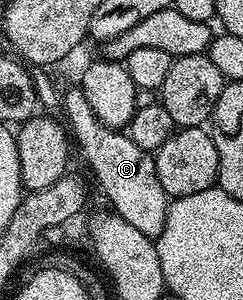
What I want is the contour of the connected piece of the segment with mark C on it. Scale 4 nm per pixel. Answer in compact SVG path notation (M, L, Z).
M75 86L68 92L62 93L61 112L67 115L66 123L69 125L70 135L78 151L79 148L83 151L88 166L95 171L95 180L99 183L104 198L112 204L108 205L115 215L125 218L125 222L141 230L141 234L157 238L165 226L169 198L161 186L161 181L157 179L154 155L141 150L137 142L128 138L126 131L116 130L102 124L97 114L93 114L93 110L90 109L82 87Z

